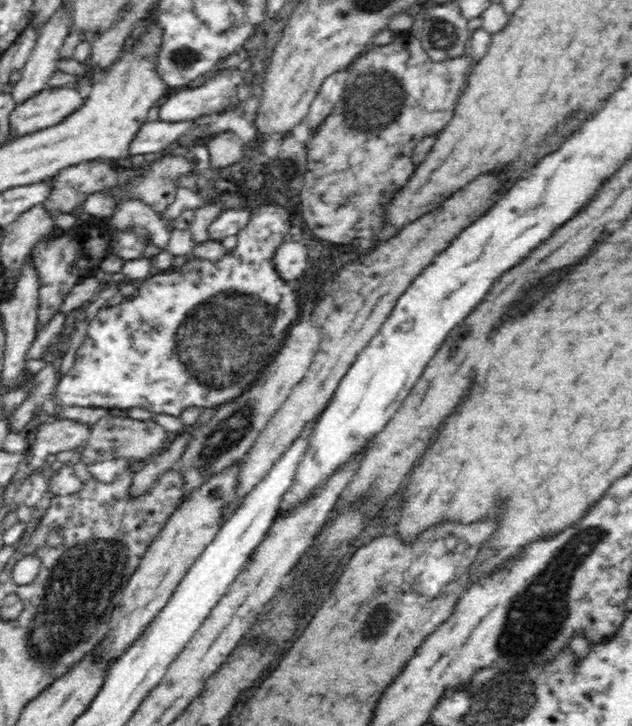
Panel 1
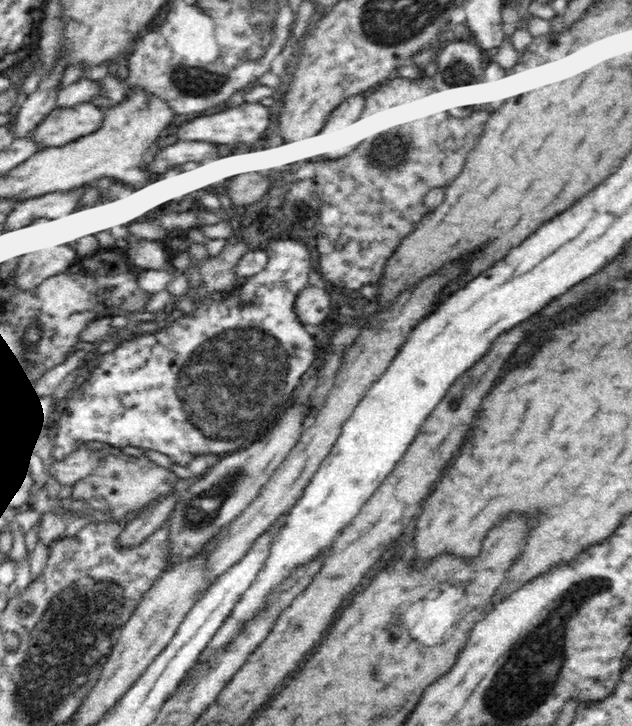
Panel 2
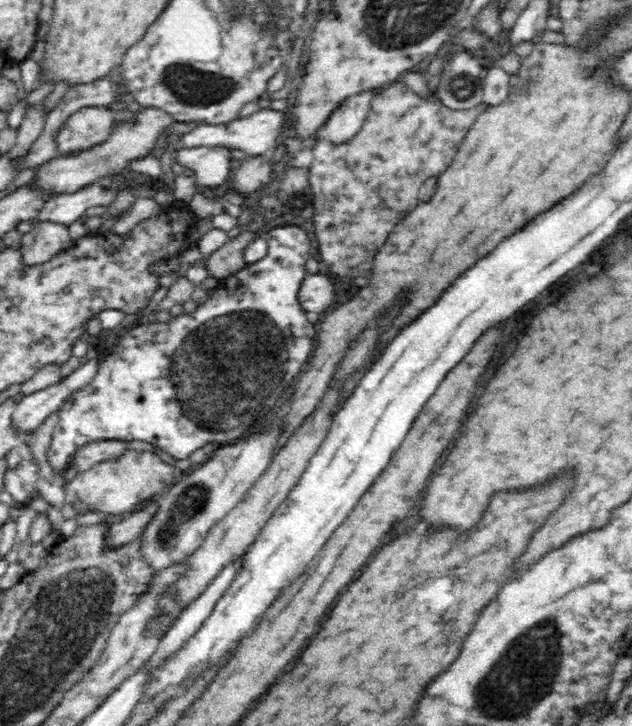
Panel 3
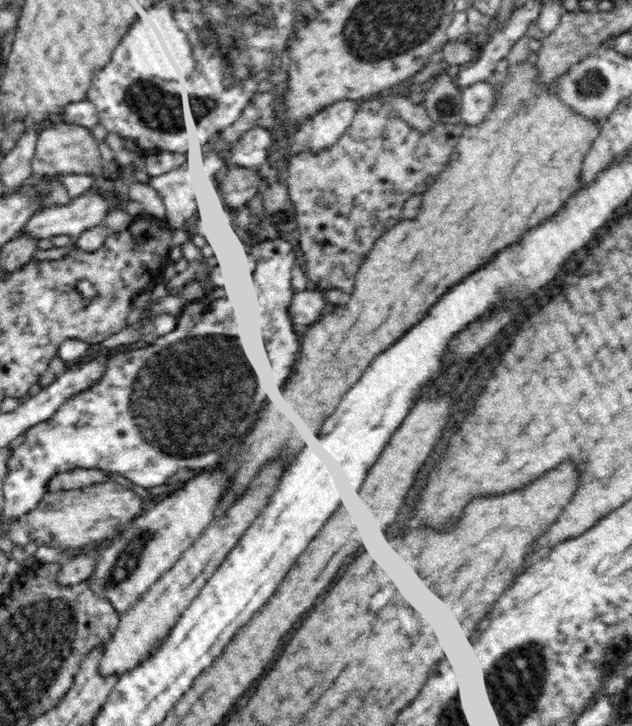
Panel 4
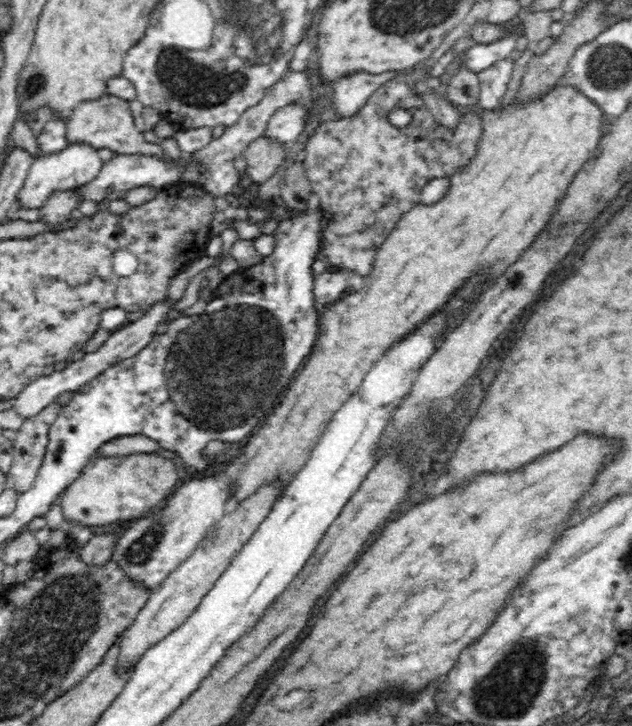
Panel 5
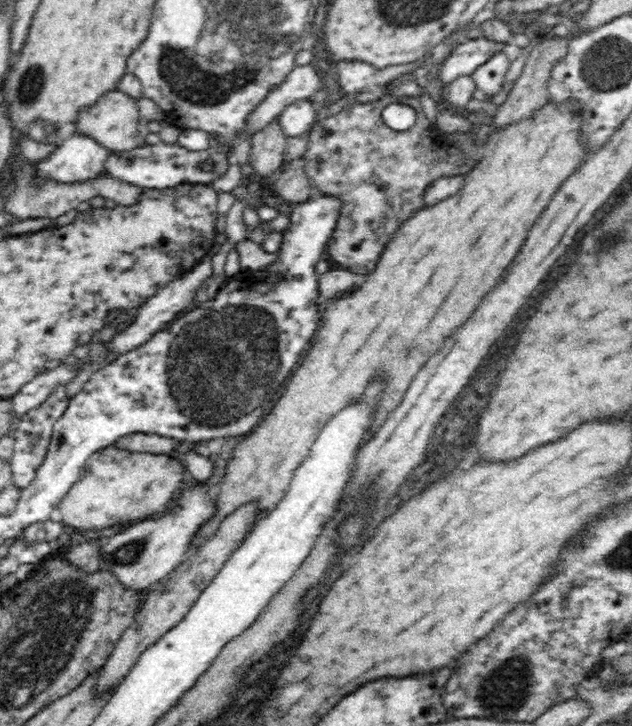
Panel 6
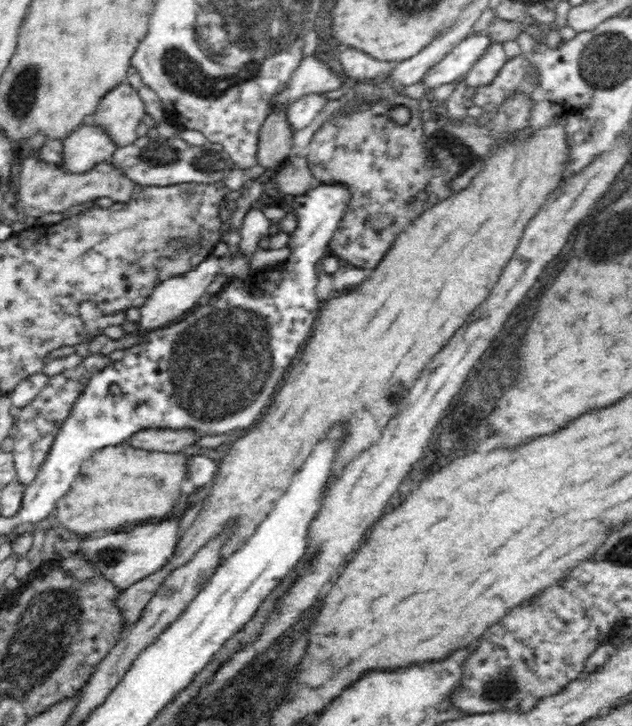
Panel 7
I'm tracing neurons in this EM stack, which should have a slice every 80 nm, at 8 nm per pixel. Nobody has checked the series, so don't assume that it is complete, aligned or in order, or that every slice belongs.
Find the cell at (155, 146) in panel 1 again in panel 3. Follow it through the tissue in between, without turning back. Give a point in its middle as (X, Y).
(212, 166)

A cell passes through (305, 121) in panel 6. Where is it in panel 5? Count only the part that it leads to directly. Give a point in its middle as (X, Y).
(286, 125)

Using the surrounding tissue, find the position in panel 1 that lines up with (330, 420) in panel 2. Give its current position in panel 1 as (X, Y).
(323, 372)

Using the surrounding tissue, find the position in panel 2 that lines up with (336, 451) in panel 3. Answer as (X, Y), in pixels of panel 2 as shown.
(339, 459)

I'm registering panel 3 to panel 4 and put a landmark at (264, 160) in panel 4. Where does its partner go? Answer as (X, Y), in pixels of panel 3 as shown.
(285, 141)

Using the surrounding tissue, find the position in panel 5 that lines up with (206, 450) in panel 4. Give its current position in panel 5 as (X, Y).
(235, 425)

